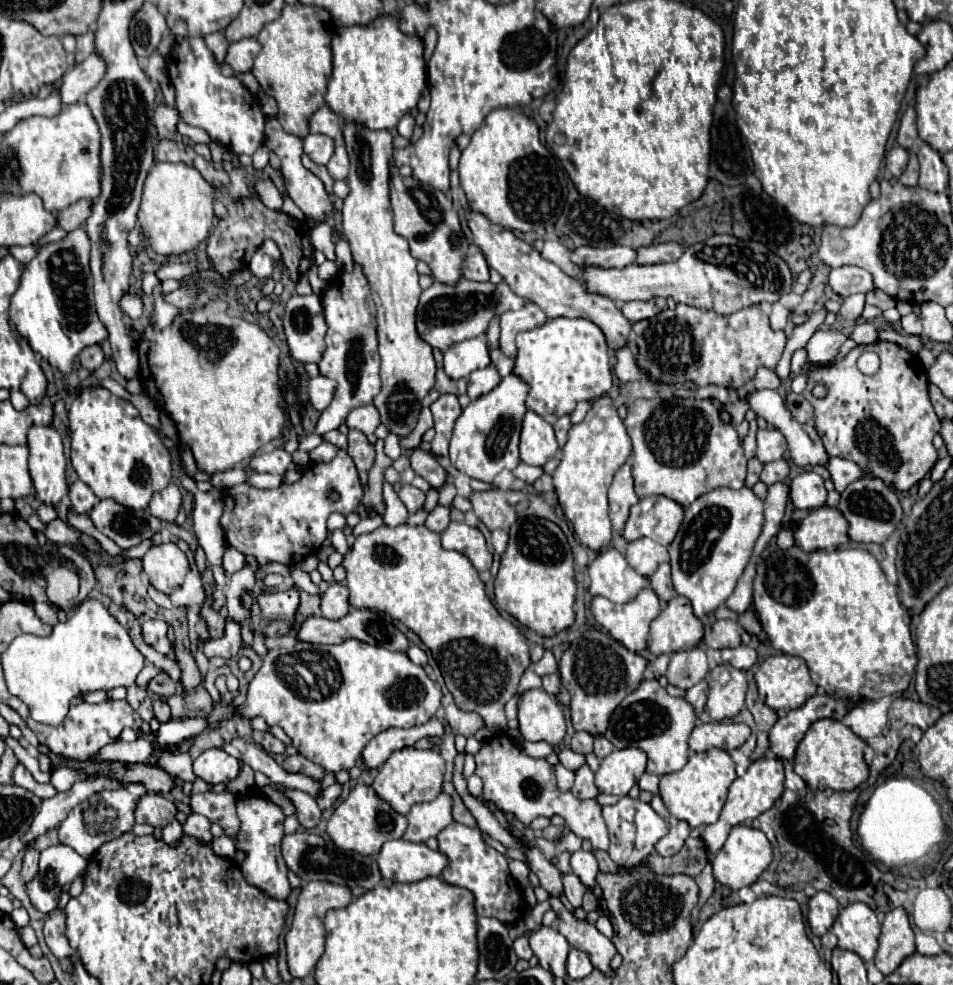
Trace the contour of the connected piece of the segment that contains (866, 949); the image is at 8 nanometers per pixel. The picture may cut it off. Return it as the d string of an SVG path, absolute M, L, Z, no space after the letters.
M855 902L843 908L829 932L837 936L839 948L859 954L865 962L873 960L879 938L879 922L867 904Z

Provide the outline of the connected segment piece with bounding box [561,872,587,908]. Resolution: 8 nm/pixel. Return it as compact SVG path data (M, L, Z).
M571 872L571 874L563 874L561 878L563 878L563 886L565 886L565 896L567 896L567 900L571 902L571 906L579 908L579 906L581 906L581 898L583 898L583 894L587 892L587 888L581 884L579 876L575 876L573 872Z

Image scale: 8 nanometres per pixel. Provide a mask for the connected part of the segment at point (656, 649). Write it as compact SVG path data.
M675 596L651 622L649 650L655 656L689 650L703 638L703 624L693 616L689 600Z

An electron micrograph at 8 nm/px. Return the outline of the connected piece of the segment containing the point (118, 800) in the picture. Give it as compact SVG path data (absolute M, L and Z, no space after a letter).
M127 784L117 790L103 790L89 796L85 802L77 804L69 812L69 816L59 824L59 842L75 848L81 856L91 858L105 842L119 838L135 826L137 800L145 794L147 792L141 784Z

